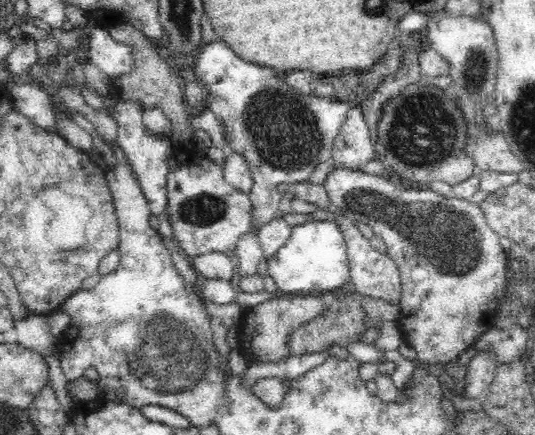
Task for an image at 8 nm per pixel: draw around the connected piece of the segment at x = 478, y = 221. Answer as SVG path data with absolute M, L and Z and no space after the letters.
M338 168L330 171L324 178L324 187L327 189L329 203L336 205L338 209L351 214L352 218L357 221L362 221L369 225L377 237L380 237L386 244L387 254L396 262L401 273L401 291L399 302L399 315L397 317L397 327L399 328L403 341L414 347L418 352L418 361L421 363L435 364L441 366L451 360L456 360L458 356L466 351L469 347L473 347L473 343L490 328L495 325L494 311L498 311L498 307L502 303L502 295L504 290L504 281L506 274L506 252L500 246L500 236L487 224L487 219L483 214L479 204L470 203L468 200L447 198L436 192L432 187L426 187L424 191L416 191L416 189L402 189L396 183L390 183L386 179L388 175L376 175L363 173L360 170L348 170L346 168Z

